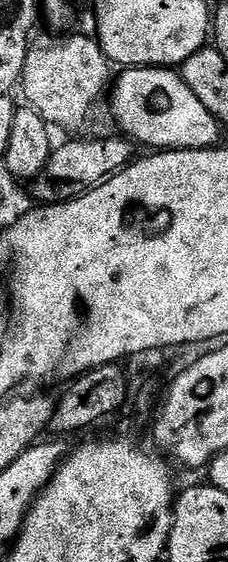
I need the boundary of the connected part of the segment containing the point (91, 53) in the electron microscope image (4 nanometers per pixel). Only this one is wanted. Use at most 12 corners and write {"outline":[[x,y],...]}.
{"outline":[[99,40],[33,47],[27,107],[84,134],[114,68]]}

